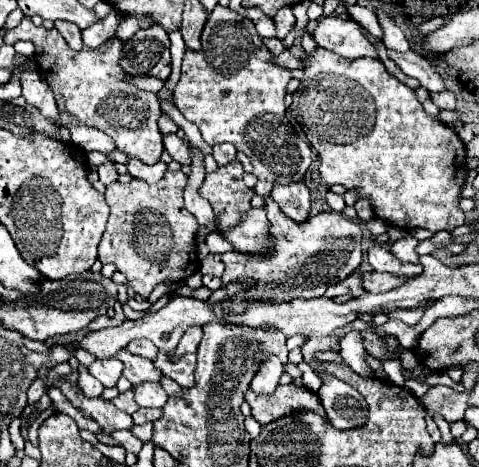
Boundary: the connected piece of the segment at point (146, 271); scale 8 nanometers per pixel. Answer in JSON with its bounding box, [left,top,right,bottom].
[99,172,199,298]

